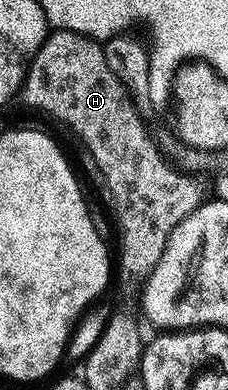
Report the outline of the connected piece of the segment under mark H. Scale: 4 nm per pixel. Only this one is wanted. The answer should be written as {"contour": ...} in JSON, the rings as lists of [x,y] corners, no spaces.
{"contour":[[[51,30],[40,49],[31,59],[24,76],[24,86],[20,91],[21,98],[26,98],[30,107],[67,123],[82,138],[84,146],[90,150],[96,166],[106,178],[106,187],[114,198],[114,211],[118,214],[118,227],[122,230],[122,258],[117,258],[116,265],[120,270],[129,270],[130,263],[142,263],[135,272],[141,283],[156,269],[156,261],[168,245],[168,237],[188,213],[192,213],[203,202],[204,195],[198,188],[199,180],[183,174],[179,168],[171,166],[161,154],[151,132],[146,132],[143,116],[134,107],[134,99],[125,84],[117,79],[116,74],[108,69],[103,53],[103,44],[97,39],[90,39],[75,31]]]}

